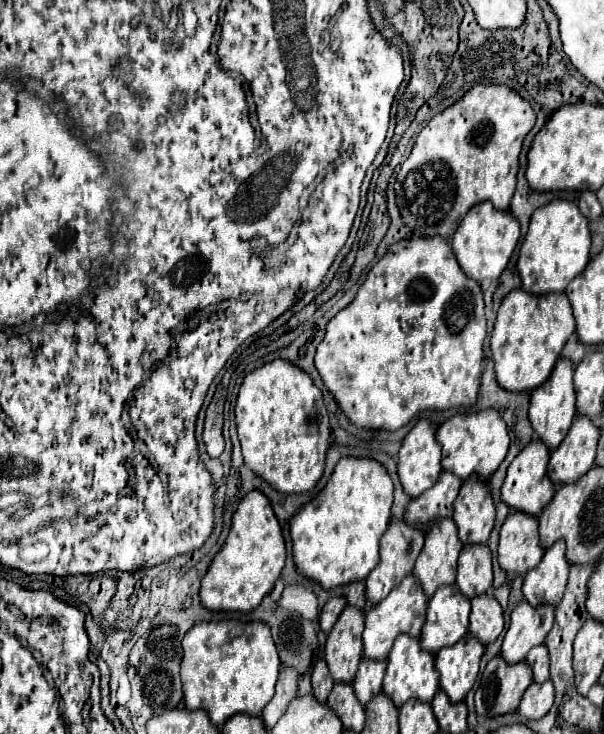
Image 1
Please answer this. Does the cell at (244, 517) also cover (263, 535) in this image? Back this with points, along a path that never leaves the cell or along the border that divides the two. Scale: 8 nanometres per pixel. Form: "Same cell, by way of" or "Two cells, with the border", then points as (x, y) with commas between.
Same cell, by way of (247, 535)

